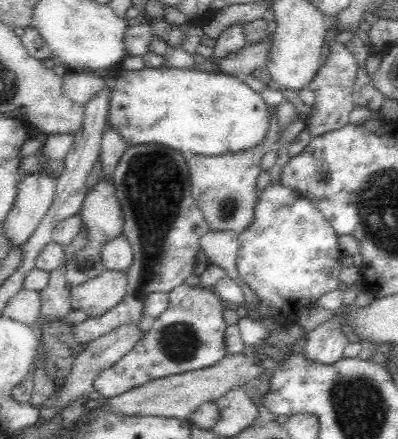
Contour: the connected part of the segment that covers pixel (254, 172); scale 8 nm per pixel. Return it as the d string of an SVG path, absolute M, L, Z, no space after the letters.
M269 105L268 111L273 115L271 117L271 128L264 138L264 142L256 148L244 150L238 154L212 157L190 155L188 158L192 195L194 195L196 204L204 213L204 218L212 231L232 229L240 234L252 222L259 197L257 195L257 180L261 172L259 164L264 154L270 150L275 150L280 136L275 107Z

